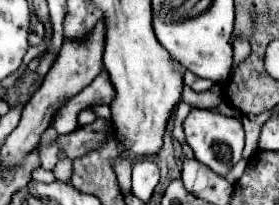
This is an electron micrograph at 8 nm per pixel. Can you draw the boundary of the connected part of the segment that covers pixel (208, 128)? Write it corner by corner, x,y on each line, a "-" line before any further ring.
197,110
189,112
189,116
183,122
183,128
185,128
185,142
191,146
195,158
201,164
209,166
215,174
225,176
241,160
245,136
243,136
243,126
237,118
213,114
211,110

